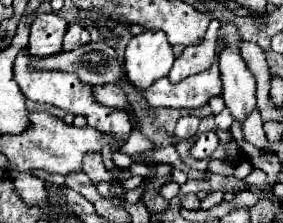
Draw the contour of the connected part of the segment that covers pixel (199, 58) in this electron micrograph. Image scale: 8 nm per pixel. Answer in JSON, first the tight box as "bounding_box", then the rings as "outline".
{"bounding_box":[168,19,220,83],"outline":[[[214,19],[210,25],[208,25],[208,31],[204,35],[204,39],[196,45],[188,45],[184,49],[184,53],[174,61],[174,67],[170,69],[168,73],[168,79],[172,83],[178,83],[180,79],[188,77],[188,75],[194,75],[194,73],[200,73],[204,69],[210,69],[210,65],[214,63],[216,59],[216,29],[220,27],[220,21]]]}

